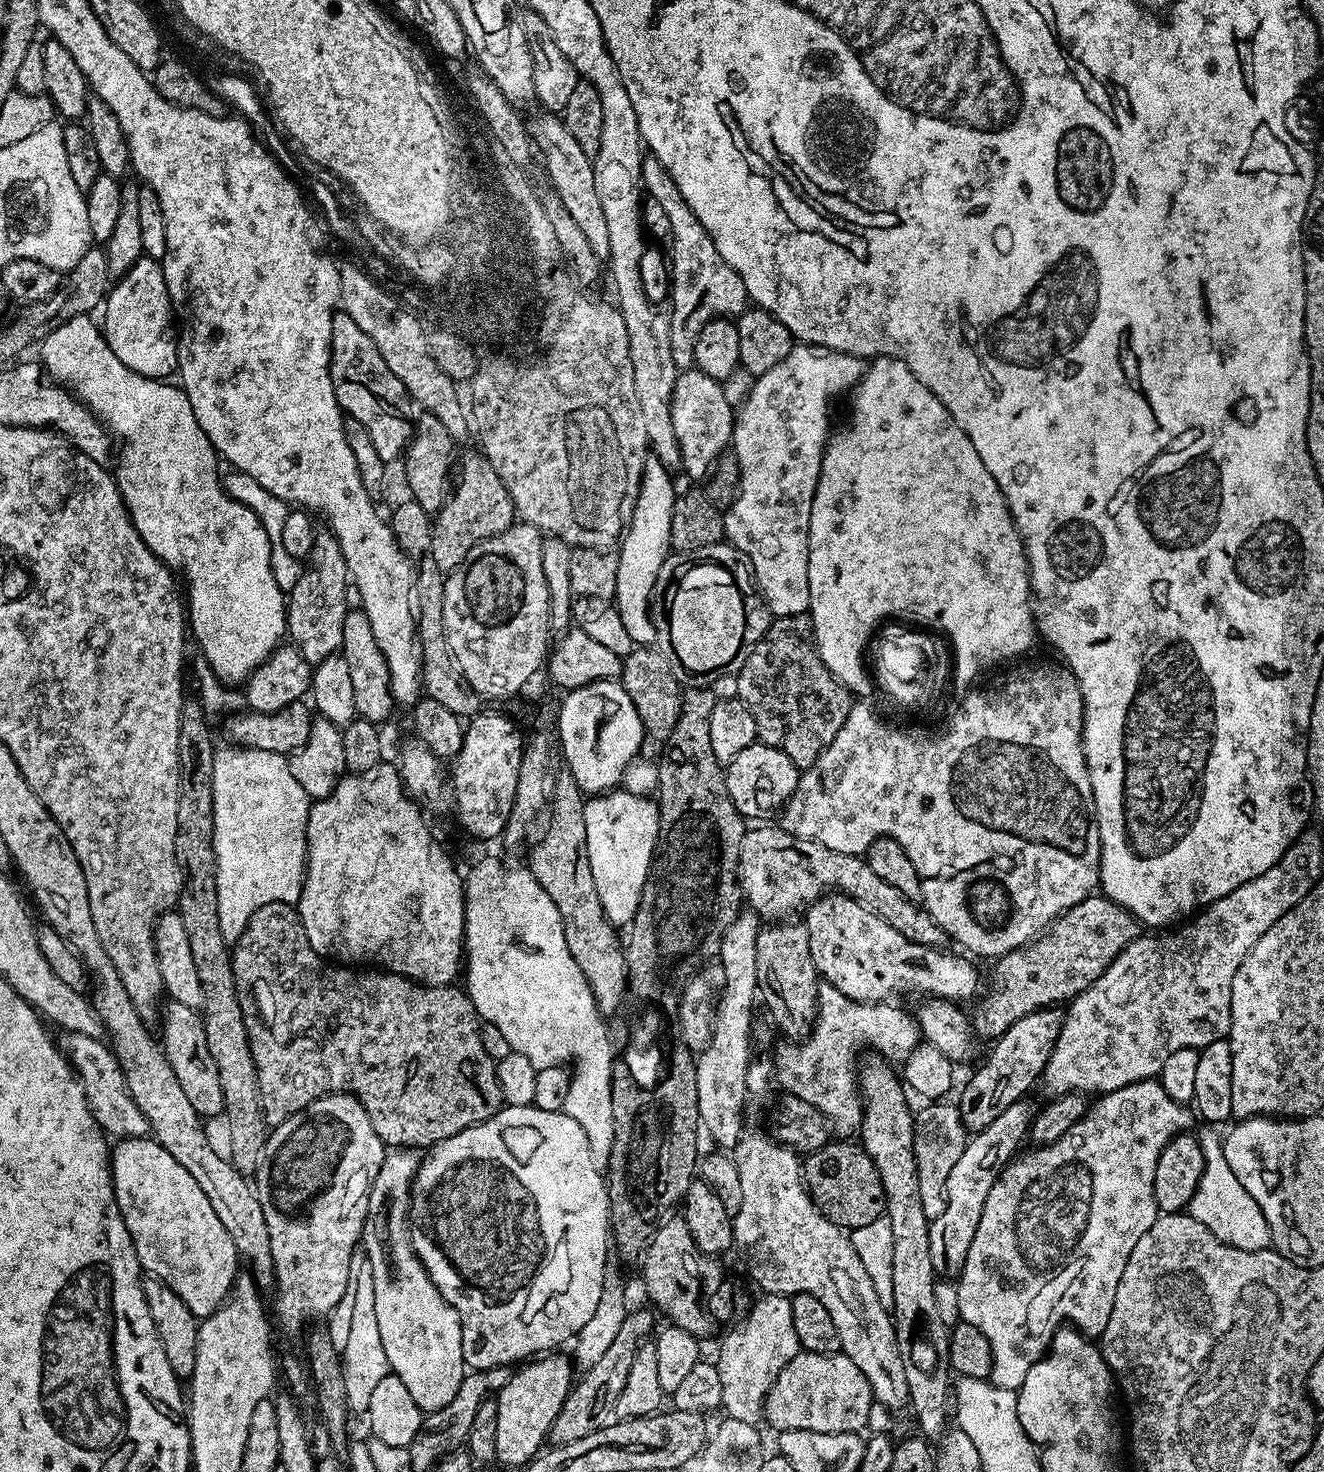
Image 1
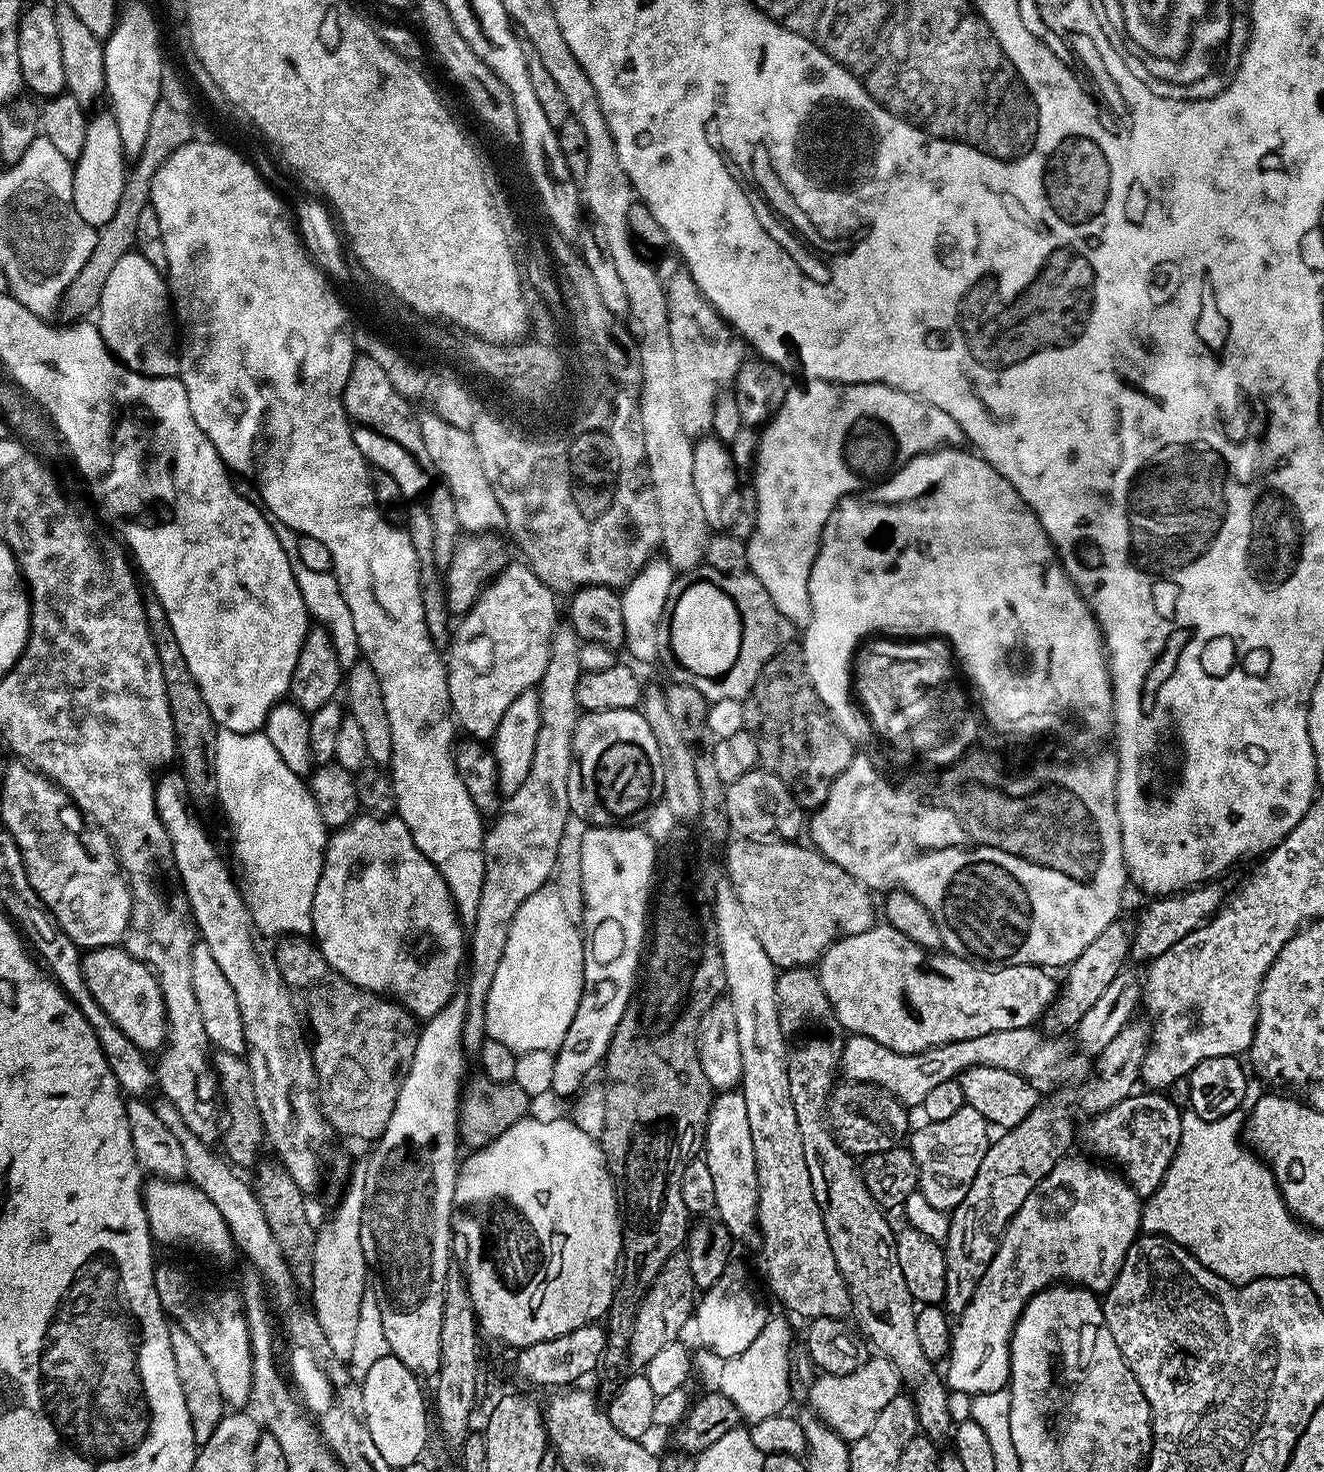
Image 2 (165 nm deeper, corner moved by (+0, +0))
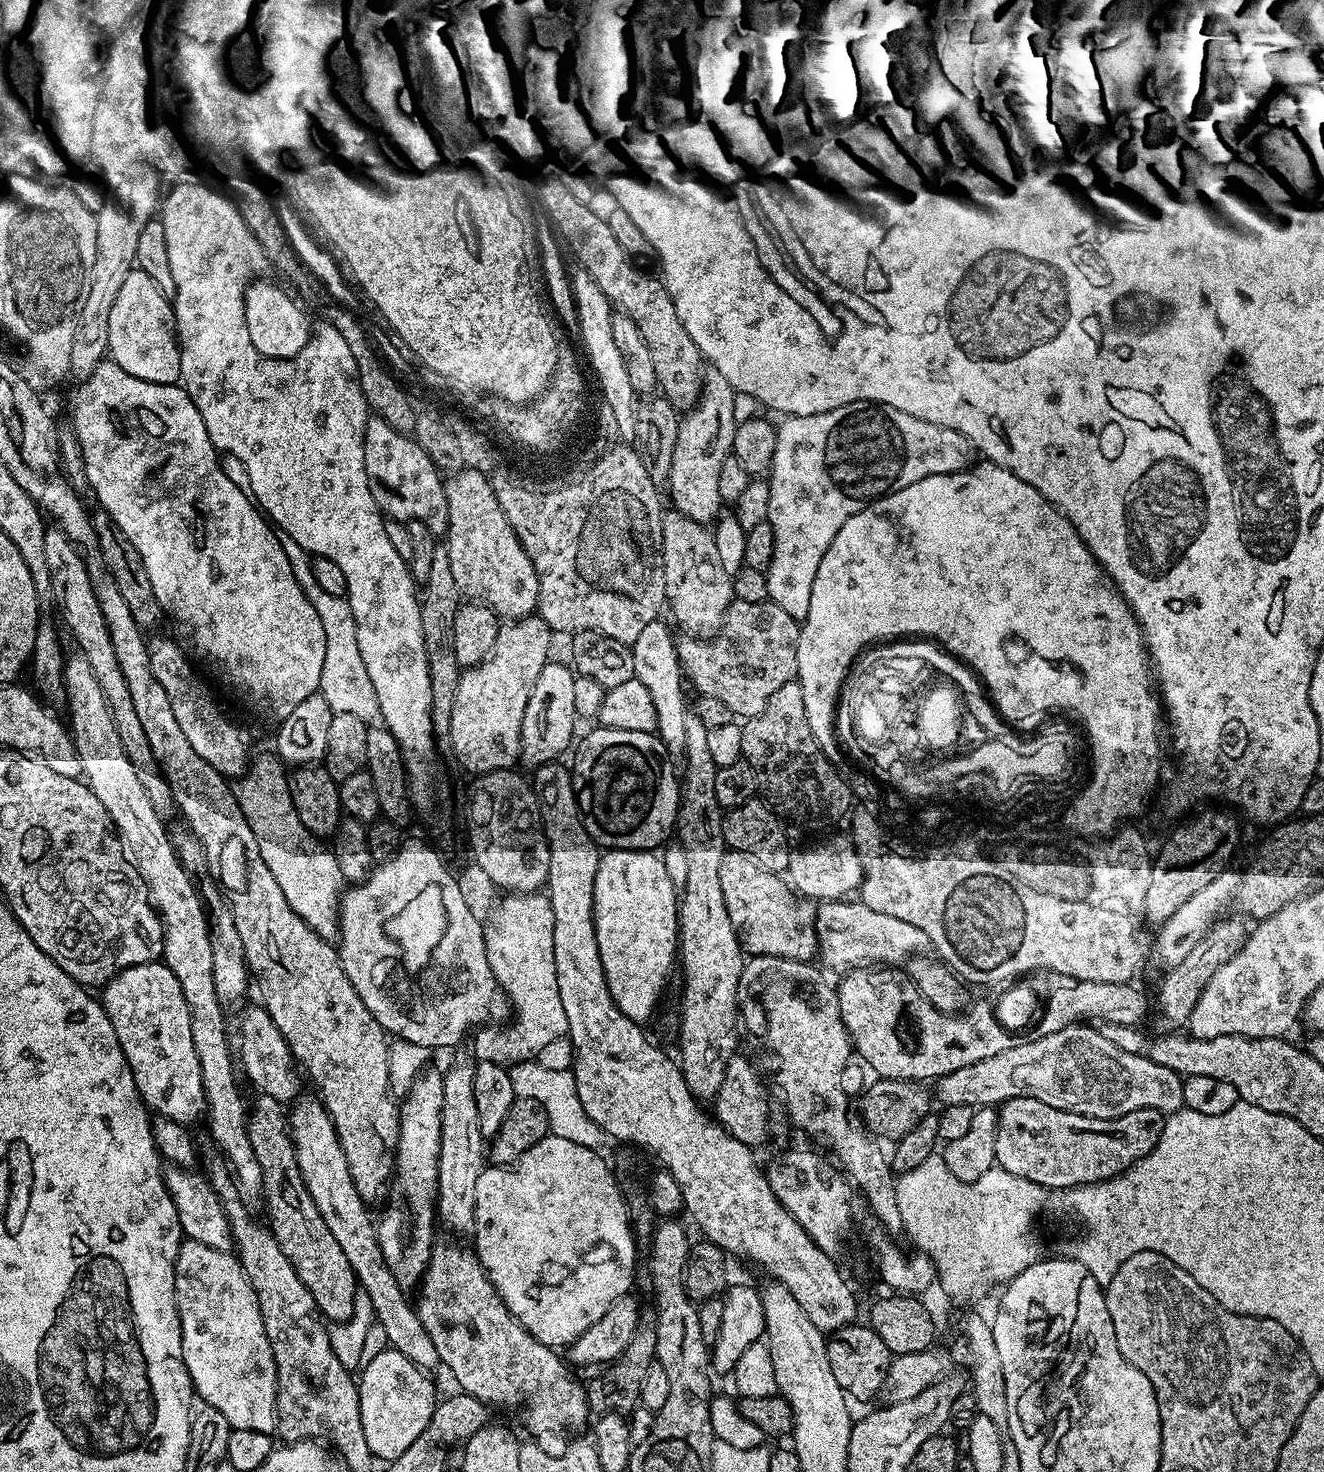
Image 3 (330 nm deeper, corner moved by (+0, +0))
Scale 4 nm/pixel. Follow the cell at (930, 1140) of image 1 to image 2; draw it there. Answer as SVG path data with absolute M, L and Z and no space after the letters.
M966 1103L958 1110L954 1110L950 1118L929 1120L921 1125L921 1128L917 1132L915 1129L910 1136L912 1157L918 1166L920 1179L918 1190L926 1198L926 1202L934 1206L934 1210L948 1214L958 1206L962 1198L965 1198L966 1190L970 1190L970 1182L974 1182L974 1174L978 1174L978 1166L982 1166L982 1158L990 1143L990 1135L988 1136L990 1125L986 1118L982 1118L982 1114L978 1114L978 1110L974 1110Z

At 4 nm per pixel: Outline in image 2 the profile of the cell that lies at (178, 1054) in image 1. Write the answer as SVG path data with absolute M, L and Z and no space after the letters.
M217 1051L211 1061L220 1084L219 1099L222 1101L222 1116L226 1121L222 1128L223 1155L233 1165L251 1169L261 1159L260 1143L263 1145L266 1140L262 1114L258 1114L258 1098L254 1094L254 1074L244 1056Z

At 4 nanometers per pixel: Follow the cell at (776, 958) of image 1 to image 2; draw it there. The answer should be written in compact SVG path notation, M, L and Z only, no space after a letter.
M811 967L785 968L777 975L776 1005L780 1025L790 1041L790 1102L794 1102L794 1118L798 1118L798 1134L802 1134L810 1190L814 1190L814 1202L818 1202L830 1238L830 1250L834 1250L834 1262L838 1262L838 1270L848 1287L851 1311L854 1316L856 1312L860 1319L859 1331L868 1335L869 1342L876 1347L873 1349L898 1370L916 1404L919 1431L929 1440L943 1442L954 1432L947 1409L949 1389L918 1344L915 1330L918 1308L906 1287L906 1278L902 1278L902 1266L898 1266L896 1232L884 1217L887 1216L885 1209L874 1202L857 1161L837 1142L826 1119L828 1096L840 1072L846 1039L844 1027L833 1017L819 975Z

